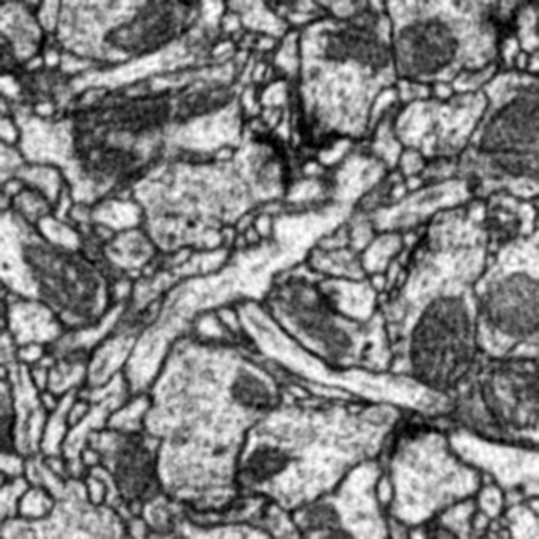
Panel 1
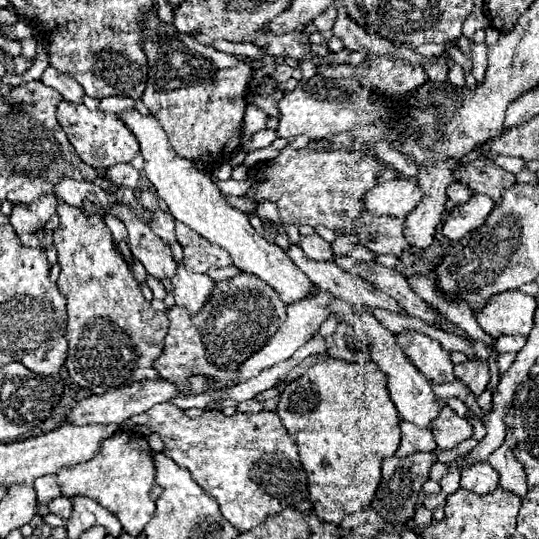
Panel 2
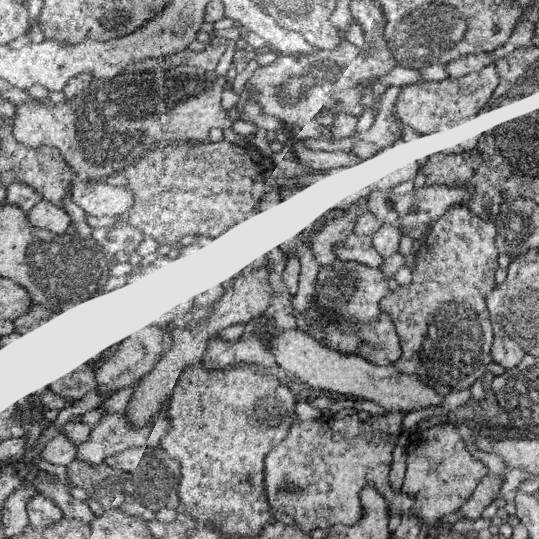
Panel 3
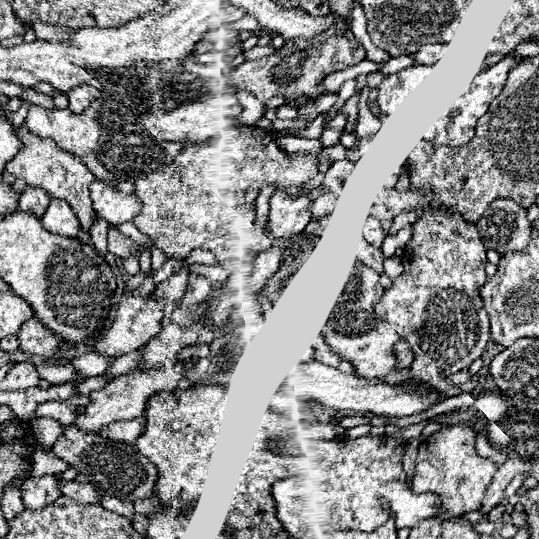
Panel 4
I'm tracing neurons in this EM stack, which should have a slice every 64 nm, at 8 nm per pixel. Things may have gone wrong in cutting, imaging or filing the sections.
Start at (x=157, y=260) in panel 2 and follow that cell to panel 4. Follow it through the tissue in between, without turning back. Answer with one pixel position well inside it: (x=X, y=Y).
(x=373, y=232)

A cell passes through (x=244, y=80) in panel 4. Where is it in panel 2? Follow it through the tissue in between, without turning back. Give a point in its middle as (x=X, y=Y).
(x=198, y=95)

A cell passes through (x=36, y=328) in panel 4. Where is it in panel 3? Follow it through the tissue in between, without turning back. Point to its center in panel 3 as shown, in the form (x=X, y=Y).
(x=73, y=379)

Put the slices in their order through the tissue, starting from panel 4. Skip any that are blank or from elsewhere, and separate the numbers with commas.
4, 3, 1, 2

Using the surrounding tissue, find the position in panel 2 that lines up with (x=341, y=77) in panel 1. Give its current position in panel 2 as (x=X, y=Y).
(x=200, y=103)

